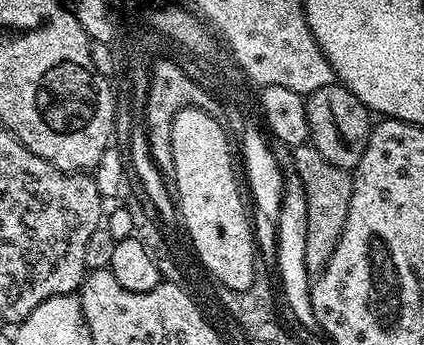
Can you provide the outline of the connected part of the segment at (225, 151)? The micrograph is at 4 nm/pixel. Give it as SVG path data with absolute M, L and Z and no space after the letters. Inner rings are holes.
M180 108L173 118L171 145L177 170L177 208L196 247L198 263L204 264L206 271L225 286L238 292L245 290L255 281L255 240L235 181L235 168L231 165L233 144L227 139L224 125L200 108Z

